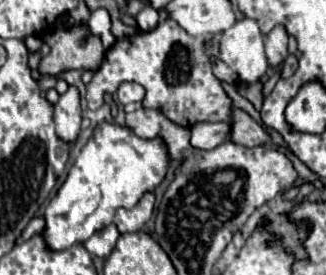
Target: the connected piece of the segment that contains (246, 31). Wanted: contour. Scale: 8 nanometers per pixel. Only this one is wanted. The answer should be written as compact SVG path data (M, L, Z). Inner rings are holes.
M241 19L223 33L221 59L239 75L241 83L255 83L267 73L269 63L257 21Z

